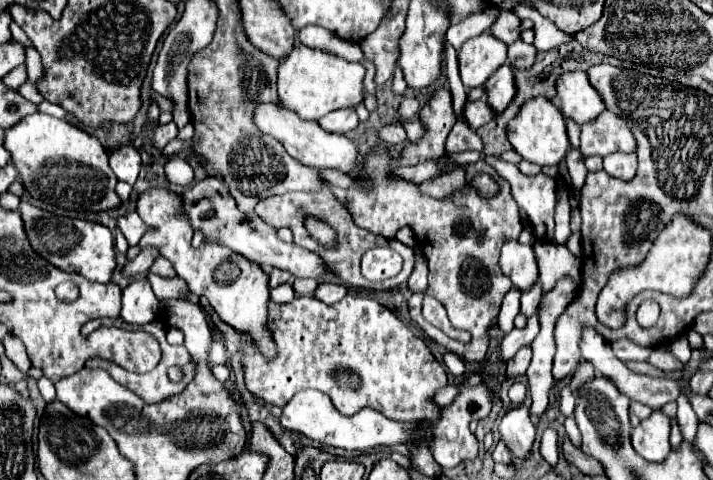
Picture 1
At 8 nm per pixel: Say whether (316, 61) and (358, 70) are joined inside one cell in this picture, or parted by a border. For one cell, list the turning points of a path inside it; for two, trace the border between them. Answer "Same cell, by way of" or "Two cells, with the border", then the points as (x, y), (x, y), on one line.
Same cell, by way of (337, 71)

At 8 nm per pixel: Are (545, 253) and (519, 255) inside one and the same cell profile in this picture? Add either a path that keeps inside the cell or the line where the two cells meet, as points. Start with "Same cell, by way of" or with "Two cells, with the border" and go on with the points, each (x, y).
Two cells, with the border (532, 246), (539, 267), (540, 281)

